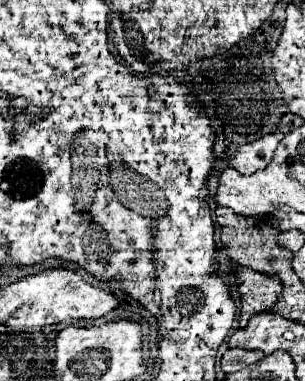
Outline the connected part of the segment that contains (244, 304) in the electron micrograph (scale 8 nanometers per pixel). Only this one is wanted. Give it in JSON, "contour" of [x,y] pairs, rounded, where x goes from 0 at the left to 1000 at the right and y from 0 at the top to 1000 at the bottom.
{"contour":[[[764,701],[757,717],[777,727],[777,753],[790,774],[784,853],[803,858],[830,827],[875,816],[889,801],[908,795],[921,774],[921,738],[895,722],[882,727],[816,701]]]}

